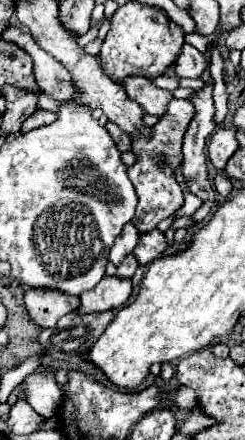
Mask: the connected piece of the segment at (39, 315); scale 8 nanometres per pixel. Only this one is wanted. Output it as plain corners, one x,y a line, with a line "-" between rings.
27,290
25,306
33,322
41,328
53,328
61,316
79,308
79,298
57,294
55,290

